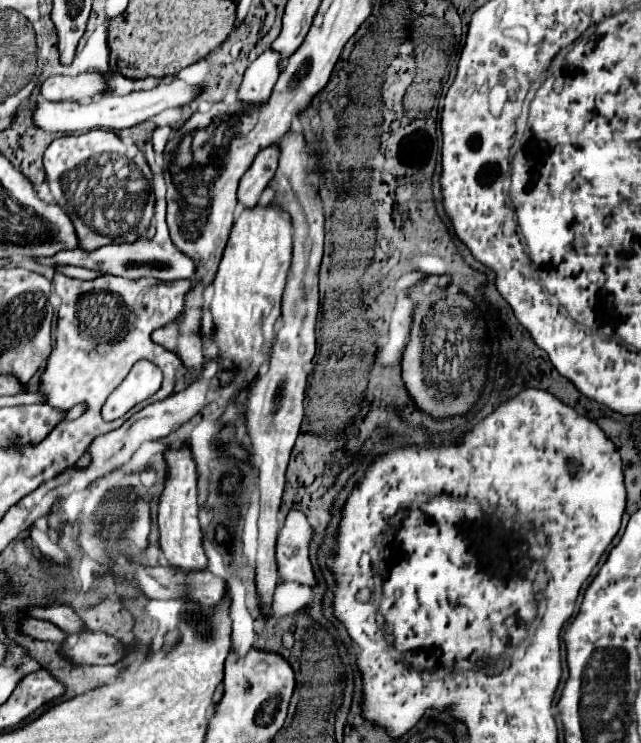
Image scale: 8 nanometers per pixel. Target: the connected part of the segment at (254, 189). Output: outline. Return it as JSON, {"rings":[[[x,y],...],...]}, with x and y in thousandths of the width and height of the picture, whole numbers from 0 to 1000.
{"rings":[[[417,197],[410,199],[392,226],[379,234],[376,245],[373,245],[373,256],[370,256],[370,272],[379,277],[379,280],[395,280],[407,264],[407,258],[413,256],[413,250],[420,248],[420,242],[426,240],[429,229],[432,229],[432,197]]]}

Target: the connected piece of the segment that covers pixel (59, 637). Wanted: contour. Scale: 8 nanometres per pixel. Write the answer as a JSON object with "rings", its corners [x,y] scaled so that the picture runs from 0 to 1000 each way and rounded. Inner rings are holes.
{"rings":[[[36,832],[30,834],[30,848],[55,861],[86,861],[86,864],[98,864],[105,859],[105,853],[98,848],[92,848],[86,840],[80,837],[67,837],[67,834],[55,834],[55,832]]]}

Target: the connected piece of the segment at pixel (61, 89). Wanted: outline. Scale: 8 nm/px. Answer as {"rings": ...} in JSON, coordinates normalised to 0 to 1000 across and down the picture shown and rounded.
{"rings":[[[123,100],[123,102],[76,102],[64,118],[61,127],[70,135],[80,137],[101,137],[101,135],[133,135],[133,132],[151,132],[164,124],[164,108],[158,100]]]}

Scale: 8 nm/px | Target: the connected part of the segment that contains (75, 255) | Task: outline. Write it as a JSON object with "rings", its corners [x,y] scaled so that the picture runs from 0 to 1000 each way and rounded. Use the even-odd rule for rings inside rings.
{"rings":[[[245,266],[242,275],[240,299],[243,303],[243,315],[229,323],[229,320],[214,320],[214,326],[204,328],[170,328],[170,331],[158,331],[151,336],[142,336],[139,342],[133,342],[133,336],[126,334],[114,334],[114,336],[95,336],[76,347],[55,347],[55,353],[70,355],[76,361],[86,358],[123,358],[123,361],[136,361],[136,363],[151,363],[158,369],[173,369],[173,371],[189,371],[189,374],[201,374],[201,377],[214,377],[214,374],[245,374],[245,377],[276,377],[276,374],[298,374],[304,369],[304,353],[298,347],[292,347],[289,342],[282,342],[270,326],[264,323],[264,310],[259,300],[259,269],[257,266]]]}

